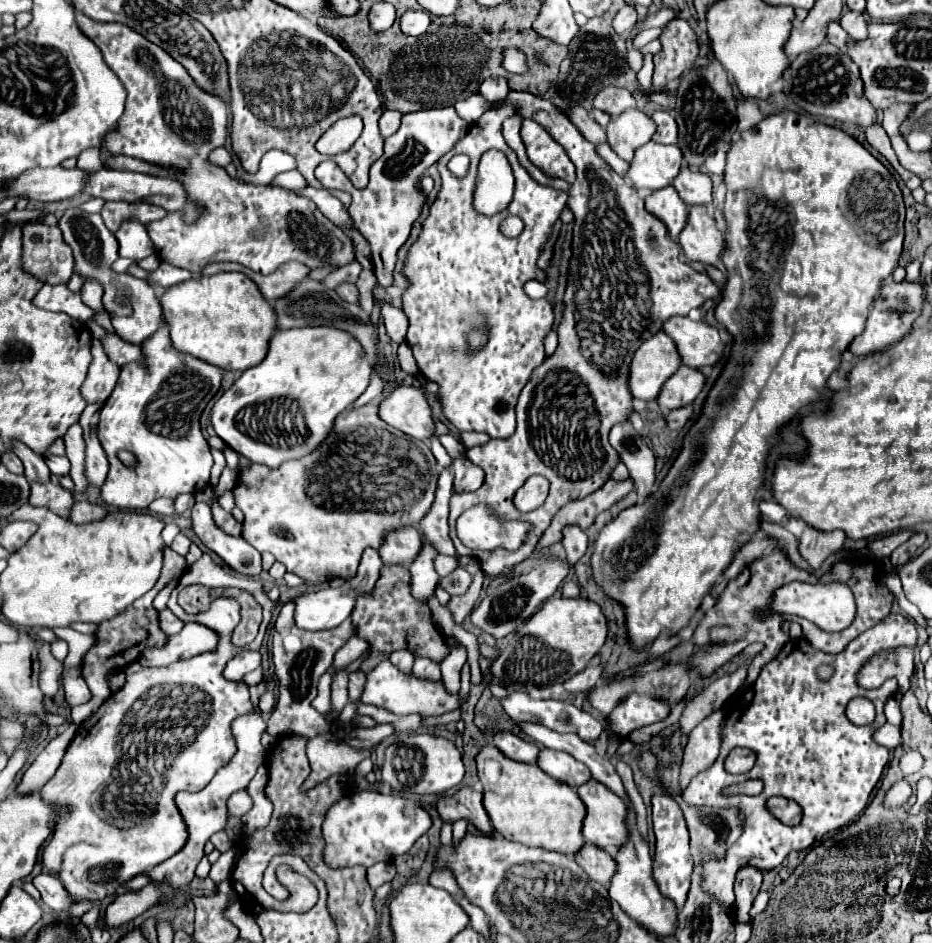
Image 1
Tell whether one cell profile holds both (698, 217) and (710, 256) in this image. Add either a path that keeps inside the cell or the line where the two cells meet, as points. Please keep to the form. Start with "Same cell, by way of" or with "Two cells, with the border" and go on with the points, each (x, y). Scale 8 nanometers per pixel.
Same cell, by way of (708, 243)

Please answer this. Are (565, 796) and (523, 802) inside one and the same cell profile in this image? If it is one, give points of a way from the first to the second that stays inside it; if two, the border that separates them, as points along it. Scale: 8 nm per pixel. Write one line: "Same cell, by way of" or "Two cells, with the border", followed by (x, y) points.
Same cell, by way of (540, 800), (529, 807)

